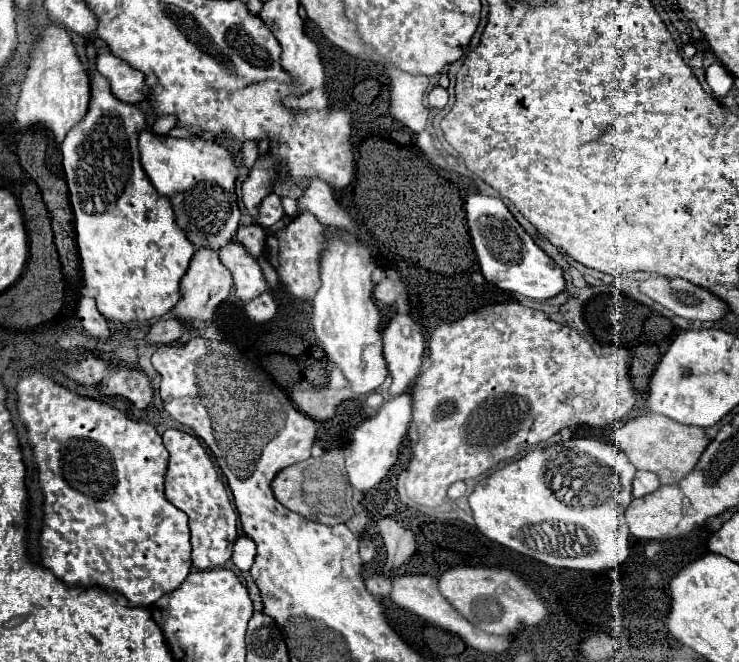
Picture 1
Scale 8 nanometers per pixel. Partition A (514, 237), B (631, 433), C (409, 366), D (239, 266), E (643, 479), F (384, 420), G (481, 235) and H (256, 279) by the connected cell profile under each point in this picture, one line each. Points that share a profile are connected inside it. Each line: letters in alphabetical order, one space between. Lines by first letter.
A G
B
C
D H
E
F

